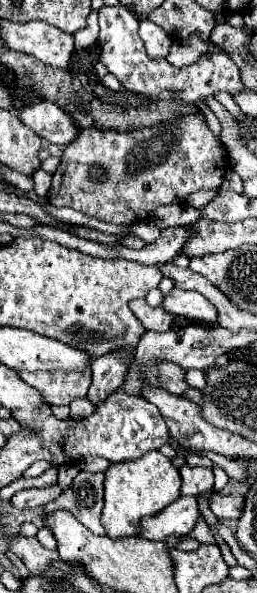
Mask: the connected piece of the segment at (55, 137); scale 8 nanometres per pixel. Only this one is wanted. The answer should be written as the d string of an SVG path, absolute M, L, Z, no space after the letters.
M50 101L34 103L20 109L18 119L36 135L54 145L68 145L80 131L78 127L74 127L72 119L66 117L66 113Z

